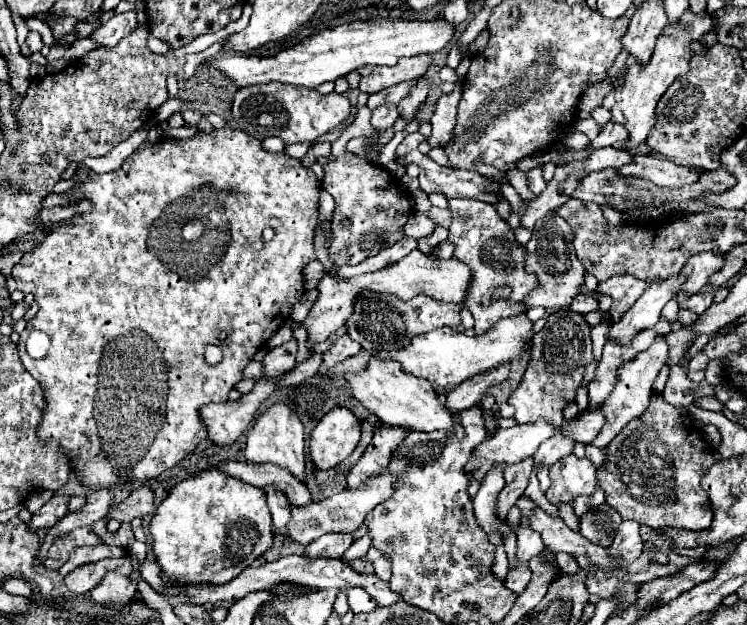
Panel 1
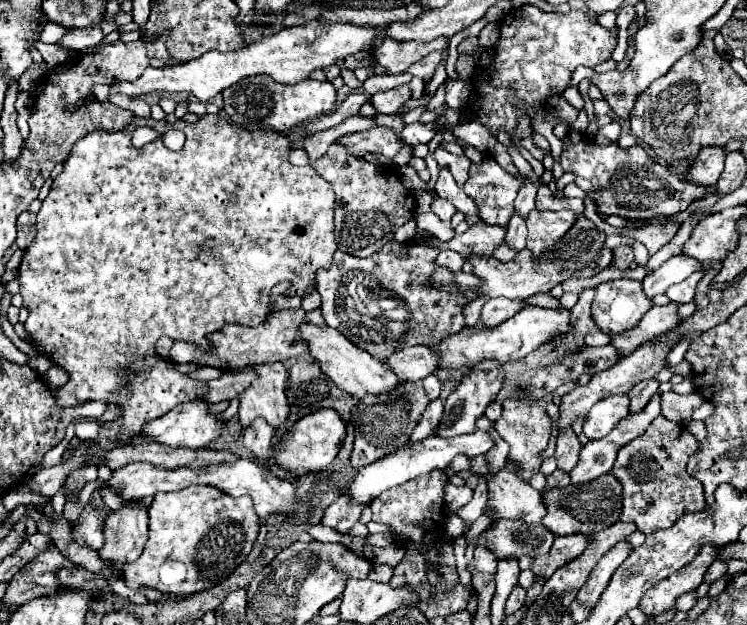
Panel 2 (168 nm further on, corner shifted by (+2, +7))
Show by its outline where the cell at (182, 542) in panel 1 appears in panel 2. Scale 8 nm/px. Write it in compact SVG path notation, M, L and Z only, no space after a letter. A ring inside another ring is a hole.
M189 485L173 493L157 493L149 507L149 539L145 549L137 561L123 565L123 577L131 589L149 585L171 595L193 595L225 581L225 577L231 575L251 553L257 533L259 517L251 499L233 499L211 485Z

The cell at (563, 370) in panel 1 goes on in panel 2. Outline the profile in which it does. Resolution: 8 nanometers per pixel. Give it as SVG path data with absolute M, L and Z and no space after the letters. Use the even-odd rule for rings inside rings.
M517 391L513 397L503 401L503 415L497 419L495 431L511 445L509 459L523 467L523 471L519 473L521 479L527 481L531 475L539 473L539 453L547 449L547 441L551 437L551 417L547 413L533 411L533 401L529 401L523 391Z

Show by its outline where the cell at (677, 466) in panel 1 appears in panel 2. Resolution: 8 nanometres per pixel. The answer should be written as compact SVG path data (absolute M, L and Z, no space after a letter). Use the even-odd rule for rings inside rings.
M657 417L643 435L619 449L611 475L623 487L623 521L631 521L645 535L659 529L671 527L677 519L689 513L701 513L705 509L703 485L691 479L687 473L687 461L697 453L699 441L687 431L687 427L669 421L667 417Z

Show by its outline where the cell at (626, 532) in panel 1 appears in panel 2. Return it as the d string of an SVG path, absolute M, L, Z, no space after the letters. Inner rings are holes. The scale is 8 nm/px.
M619 541L617 545L613 545L613 549L609 549L609 553L593 567L587 583L581 587L581 593L577 593L577 601L595 605L597 597L601 597L601 593L605 591L605 585L609 585L609 577L629 557L631 551L633 547L629 541Z

